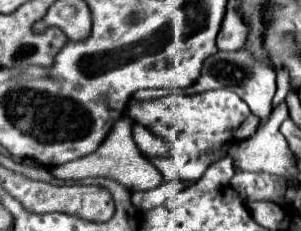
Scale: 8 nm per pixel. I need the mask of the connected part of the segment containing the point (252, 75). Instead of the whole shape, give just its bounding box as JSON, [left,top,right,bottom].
[187,49,275,119]

